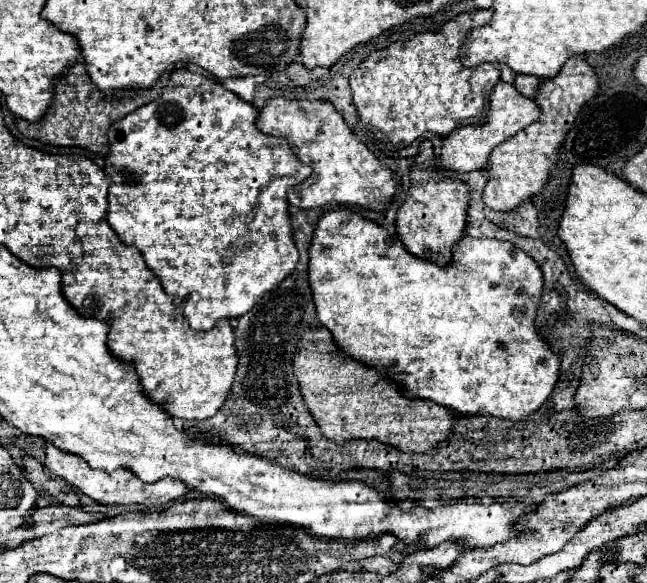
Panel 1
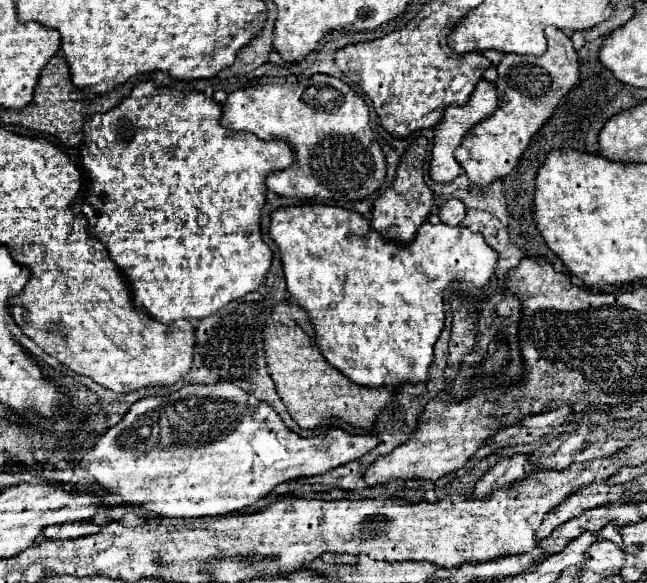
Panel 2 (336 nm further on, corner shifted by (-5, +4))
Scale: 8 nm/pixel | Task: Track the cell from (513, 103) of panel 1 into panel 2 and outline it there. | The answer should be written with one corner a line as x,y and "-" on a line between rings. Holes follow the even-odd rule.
481,79
477,85
475,85
475,91
471,93
469,101
465,105
449,105
439,121
439,125
435,127
435,143
433,143
433,151
431,151
431,165
429,165
429,177
435,181
435,183
449,183
453,181
457,175
461,175
461,165
455,163
455,157
453,157
453,151
459,147
459,143
463,141
465,133
477,125
481,119
489,117
499,105
499,97
497,97
497,91
493,87
493,83

